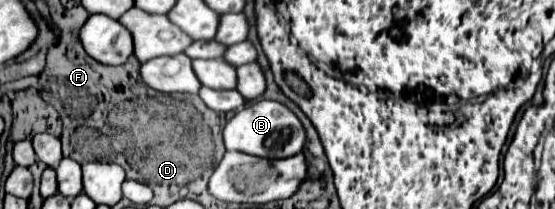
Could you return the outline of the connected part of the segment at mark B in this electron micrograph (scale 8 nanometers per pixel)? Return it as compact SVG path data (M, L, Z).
M254 101L240 107L234 117L224 125L224 147L226 151L242 151L246 155L262 157L262 159L284 159L302 151L304 145L304 129L296 115L276 101Z

